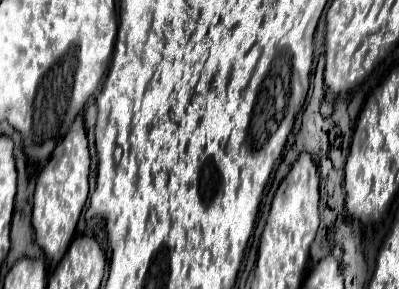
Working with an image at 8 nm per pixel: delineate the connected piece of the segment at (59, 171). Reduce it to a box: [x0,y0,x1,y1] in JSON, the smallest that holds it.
[32,116,90,264]

